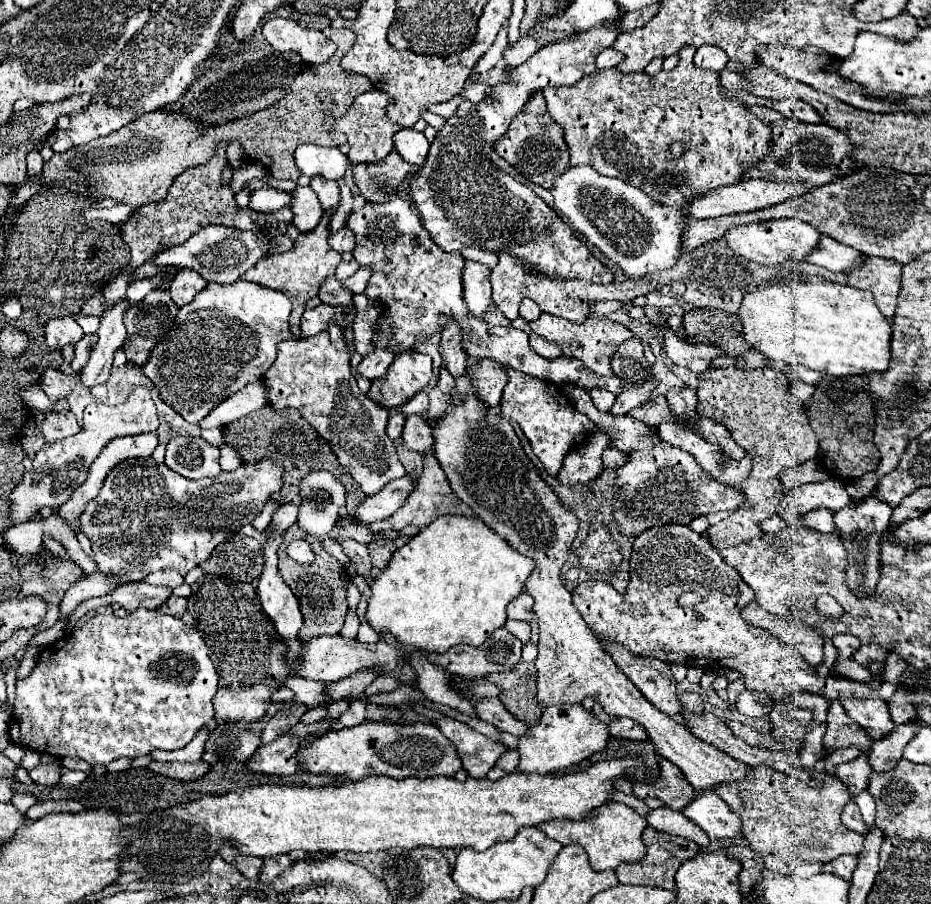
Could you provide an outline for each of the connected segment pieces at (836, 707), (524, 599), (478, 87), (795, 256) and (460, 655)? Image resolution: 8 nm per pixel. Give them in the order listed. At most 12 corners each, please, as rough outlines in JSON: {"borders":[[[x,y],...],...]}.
{"borders":[[[830,702],[824,748],[872,750],[870,736]],[[522,592],[508,606],[508,618],[532,622],[532,596]],[[473,84],[462,91],[465,100],[478,104],[492,86]],[[768,220],[726,234],[762,266],[804,262],[822,234],[802,220]],[[506,628],[474,648],[426,658],[452,674],[484,678],[510,670],[522,642]]]}

